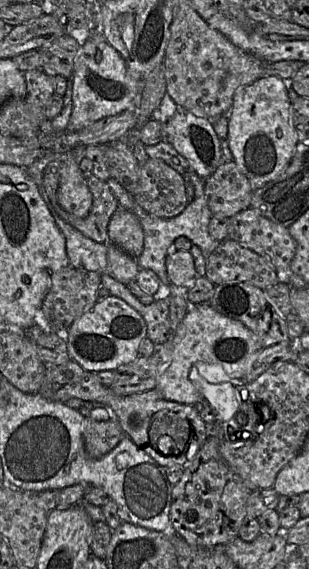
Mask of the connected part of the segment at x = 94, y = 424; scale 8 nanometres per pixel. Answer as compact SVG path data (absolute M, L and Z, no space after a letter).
M86 417L83 424L85 450L91 458L100 458L110 452L124 435L116 419L96 421Z

